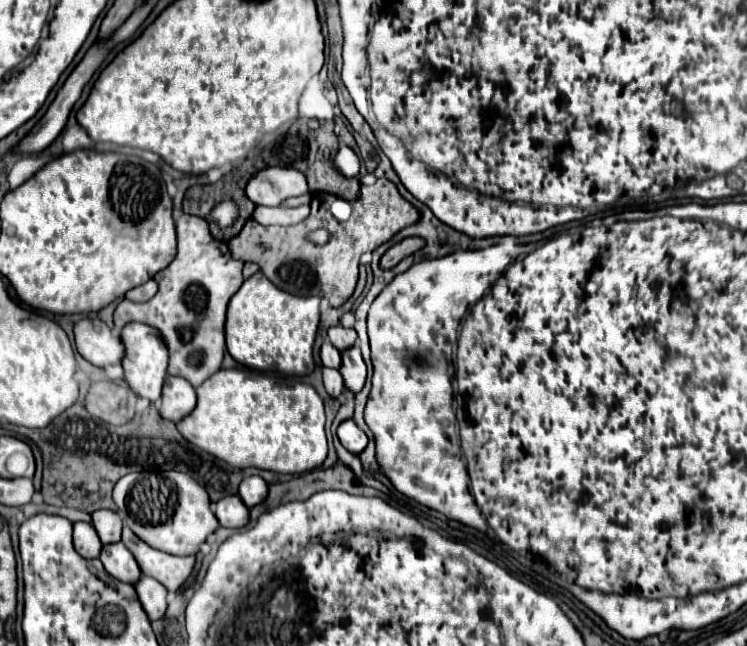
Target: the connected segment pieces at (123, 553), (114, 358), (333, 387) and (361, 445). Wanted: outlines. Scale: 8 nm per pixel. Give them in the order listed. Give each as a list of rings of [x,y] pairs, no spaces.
[[[121,541],[113,545],[105,545],[99,559],[105,571],[119,581],[135,585],[141,577],[141,569],[137,567],[137,561],[133,559],[133,555],[127,551],[127,547]]]
[[[81,319],[73,327],[75,347],[83,359],[97,367],[121,363],[125,349],[101,319]]]
[[[323,369],[323,385],[325,385],[325,391],[337,399],[341,393],[343,393],[343,379],[341,379],[341,373],[337,369]]]
[[[347,419],[339,425],[337,429],[337,437],[341,441],[341,445],[347,449],[347,451],[353,451],[355,455],[359,455],[365,447],[367,447],[367,435],[355,425],[353,419]]]

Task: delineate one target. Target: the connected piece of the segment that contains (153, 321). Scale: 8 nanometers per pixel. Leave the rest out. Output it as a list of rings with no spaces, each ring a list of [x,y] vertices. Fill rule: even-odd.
[[[183,215],[175,225],[179,241],[177,257],[155,277],[159,291],[147,303],[123,299],[115,309],[113,321],[117,329],[123,329],[131,321],[159,329],[169,349],[169,375],[179,375],[193,387],[199,387],[217,369],[221,369],[225,355],[225,311],[231,295],[235,295],[243,283],[243,261],[233,259],[227,243],[217,241],[211,235],[205,219]]]

